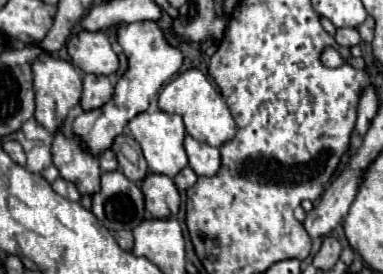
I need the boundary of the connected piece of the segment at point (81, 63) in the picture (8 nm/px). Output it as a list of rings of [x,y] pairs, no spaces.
[[[80,32],[72,36],[66,44],[68,54],[72,62],[84,72],[84,74],[102,74],[110,76],[118,70],[120,62],[114,54],[110,40],[104,32]]]

